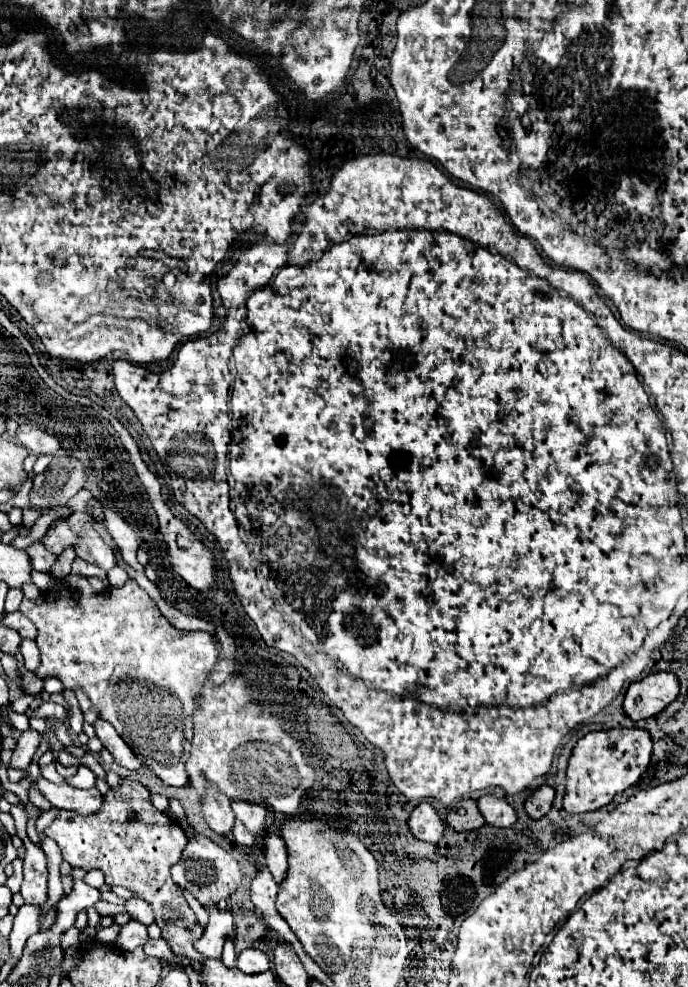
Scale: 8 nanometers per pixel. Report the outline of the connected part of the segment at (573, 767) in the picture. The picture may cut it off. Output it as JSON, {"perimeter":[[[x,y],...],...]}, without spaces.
{"perimeter":[[[610,729],[592,731],[584,735],[572,749],[572,757],[566,769],[566,795],[564,811],[588,813],[596,811],[612,801],[616,793],[632,787],[646,771],[652,753],[652,739],[642,729]]]}

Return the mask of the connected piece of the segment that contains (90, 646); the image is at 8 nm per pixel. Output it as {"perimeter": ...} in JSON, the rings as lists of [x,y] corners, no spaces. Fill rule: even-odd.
{"perimeter":[[[54,579],[42,593],[40,601],[22,599],[18,611],[24,613],[38,629],[36,645],[40,649],[42,663],[34,675],[40,679],[58,675],[66,689],[82,687],[86,695],[90,695],[90,701],[102,711],[102,719],[112,723],[116,733],[126,741],[134,755],[152,769],[152,773],[156,773],[168,785],[186,785],[188,775],[184,765],[190,755],[192,715],[196,707],[194,699],[202,695],[208,671],[218,659],[212,635],[206,631],[180,633],[164,619],[156,603],[144,589],[138,587],[134,579],[128,579],[120,589],[110,587],[94,597],[84,597],[76,589],[70,589],[62,581]]]}

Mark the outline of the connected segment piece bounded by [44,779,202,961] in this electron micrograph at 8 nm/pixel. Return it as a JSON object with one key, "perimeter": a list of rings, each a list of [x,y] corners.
{"perimeter":[[[122,779],[118,789],[110,789],[104,795],[100,811],[92,815],[60,811],[44,833],[58,843],[62,857],[72,867],[84,871],[98,869],[104,873],[108,885],[126,887],[134,897],[148,901],[154,909],[154,923],[162,929],[162,939],[176,955],[192,961],[202,959],[198,951],[194,951],[194,941],[202,937],[202,927],[188,907],[182,889],[170,877],[170,869],[180,859],[188,839],[176,819],[154,809],[150,791],[142,783]]]}

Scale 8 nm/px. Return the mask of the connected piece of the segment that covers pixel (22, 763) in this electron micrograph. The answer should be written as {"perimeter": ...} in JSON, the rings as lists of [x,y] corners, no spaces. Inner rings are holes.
{"perimeter":[[[26,729],[26,731],[20,735],[20,739],[18,739],[18,745],[16,745],[14,753],[12,753],[10,765],[16,767],[16,769],[26,769],[26,767],[30,765],[32,757],[34,757],[38,745],[40,745],[40,737],[42,737],[42,735],[40,735],[38,731]]]}

